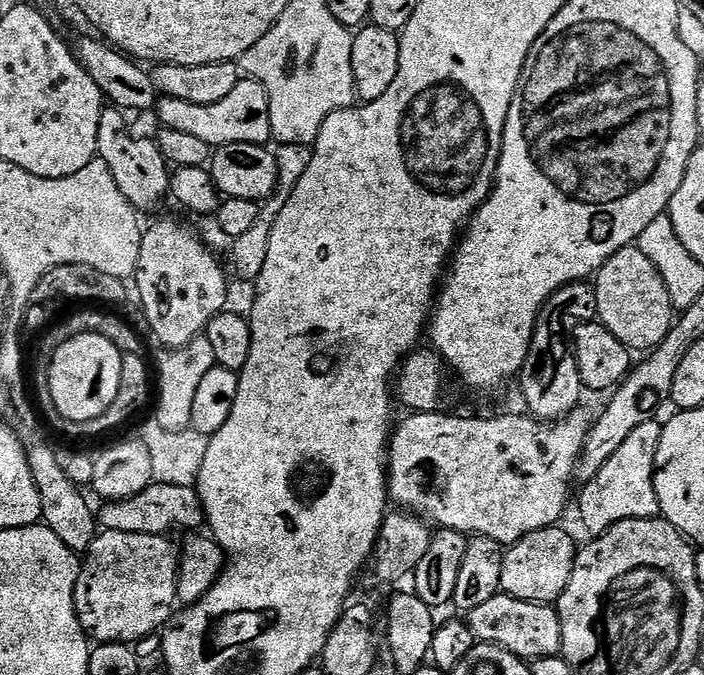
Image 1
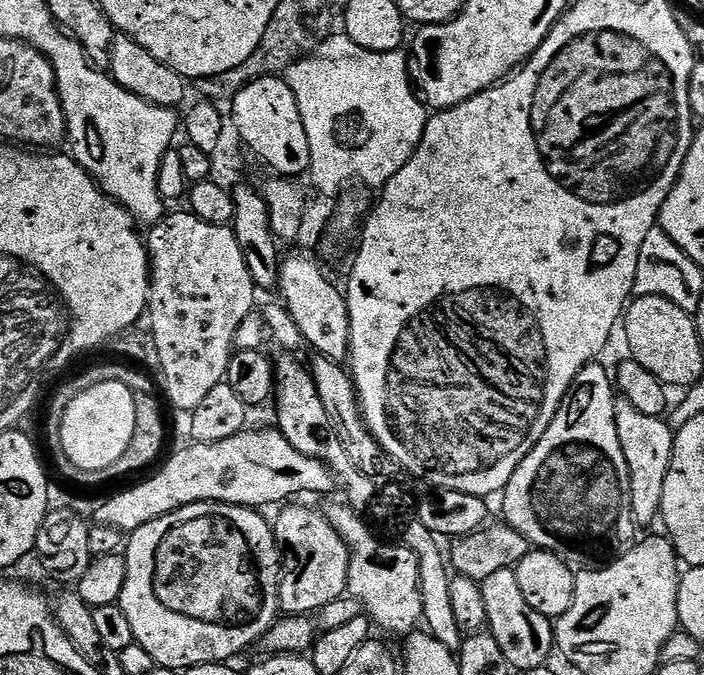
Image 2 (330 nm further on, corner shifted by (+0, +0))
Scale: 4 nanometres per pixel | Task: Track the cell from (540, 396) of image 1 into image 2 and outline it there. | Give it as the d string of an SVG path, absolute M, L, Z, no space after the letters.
M600 362L586 365L574 378L574 382L570 386L566 398L560 403L558 414L554 414L554 418L550 422L546 434L542 434L542 438L538 438L534 450L530 450L530 454L526 454L526 458L522 458L518 470L514 470L514 478L510 478L510 482L504 487L502 493L502 499L504 499L503 519L506 523L525 536L528 539L529 545L562 557L569 566L583 566L585 569L591 570L597 566L613 564L618 558L630 554L630 550L638 542L638 535L636 536L638 525L634 517L632 517L632 507L630 506L630 470L626 466L626 454L622 454L622 442L618 442L618 426L616 425L617 399L618 392L614 387L614 380L610 375L609 369L607 372L600 365Z

